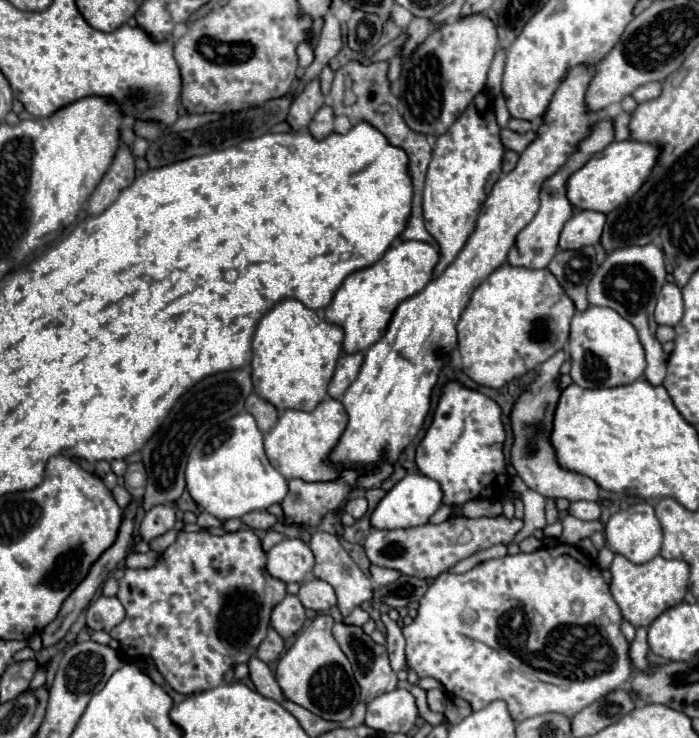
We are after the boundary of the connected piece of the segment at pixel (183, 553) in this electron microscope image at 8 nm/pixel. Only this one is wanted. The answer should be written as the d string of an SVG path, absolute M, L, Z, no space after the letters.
M206 530L180 532L176 542L160 554L156 566L140 570L128 568L118 584L116 598L126 608L126 618L110 630L110 636L118 640L126 660L138 662L140 658L152 658L166 684L178 694L196 694L216 688L228 670L254 656L256 646L252 636L256 628L260 630L262 642L270 626L272 608L286 596L286 584L266 572L266 554L252 530L226 532L220 536Z

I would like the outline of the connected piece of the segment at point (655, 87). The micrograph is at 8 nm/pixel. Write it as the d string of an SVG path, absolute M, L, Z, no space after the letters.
M650 82L650 84L640 86L640 88L632 94L632 98L634 98L636 102L646 102L646 100L656 98L658 94L660 94L660 82Z

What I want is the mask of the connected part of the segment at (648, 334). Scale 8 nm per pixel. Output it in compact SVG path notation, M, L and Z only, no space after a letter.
M654 244L646 246L628 246L614 250L606 256L604 264L596 270L588 284L588 302L592 306L608 306L614 308L622 318L630 320L634 324L640 344L646 352L646 372L644 380L650 380L650 384L658 386L666 378L666 362L668 356L662 350L662 344L656 340L656 320L654 320L654 306L658 300L658 292L662 290L662 284L666 282L666 268L664 268L664 254Z

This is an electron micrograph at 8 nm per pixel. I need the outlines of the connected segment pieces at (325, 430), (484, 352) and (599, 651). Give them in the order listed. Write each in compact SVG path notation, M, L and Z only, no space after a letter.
M328 398L322 400L312 412L300 410L284 410L276 422L276 426L264 436L264 450L274 464L274 468L288 480L288 478L302 478L306 482L320 482L320 480L334 480L338 476L338 466L326 462L328 452L338 442L340 434L344 432L348 422L346 410L340 400Z
M510 264L500 266L474 290L466 310L462 312L460 322L456 324L458 352L462 356L464 374L470 376L476 384L482 384L488 388L502 388L508 382L524 376L526 372L538 368L552 354L564 348L564 344L568 342L570 320L574 312L576 308L572 300L564 294L556 278L546 268L528 270L528 268L510 266Z
M554 544L554 546L548 546L548 548L538 548L538 550L530 552L530 554L518 552L514 556L486 560L486 562L474 566L466 574L448 574L448 572L444 572L428 588L426 596L422 596L420 606L418 606L418 616L412 620L410 626L402 628L402 634L406 638L406 660L408 660L410 668L418 676L436 678L444 686L442 688L444 694L448 694L450 698L466 700L474 712L482 710L486 704L490 704L494 700L506 702L508 704L508 712L510 712L512 720L516 720L516 722L532 718L532 716L538 716L538 714L548 714L548 712L558 712L558 714L564 714L564 716L572 718L582 708L590 706L594 700L602 698L604 694L608 694L612 690L622 688L624 682L632 674L632 664L628 660L628 640L620 632L622 614L620 614L620 608L614 602L614 598L610 596L608 582L602 578L600 568L594 562L590 566L588 560L590 558L586 558L576 546Z

